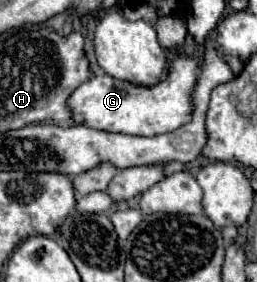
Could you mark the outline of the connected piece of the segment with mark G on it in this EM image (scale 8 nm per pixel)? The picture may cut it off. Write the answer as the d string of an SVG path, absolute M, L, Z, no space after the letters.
M179 55L171 67L165 81L155 87L135 87L133 83L113 79L109 75L91 77L87 83L79 85L67 99L67 107L77 125L85 125L91 129L111 131L111 133L127 133L127 135L161 135L173 131L191 119L191 91L195 87L199 73L197 59L191 55Z

